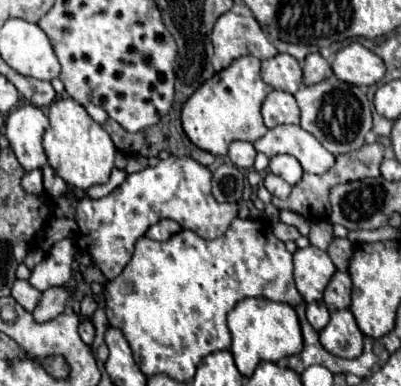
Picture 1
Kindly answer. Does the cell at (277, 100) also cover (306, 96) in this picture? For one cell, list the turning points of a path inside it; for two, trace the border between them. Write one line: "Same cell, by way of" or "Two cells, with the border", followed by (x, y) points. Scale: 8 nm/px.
Two cells, with the border (294, 94), (294, 97), (298, 102), (298, 107), (301, 111), (299, 124)

